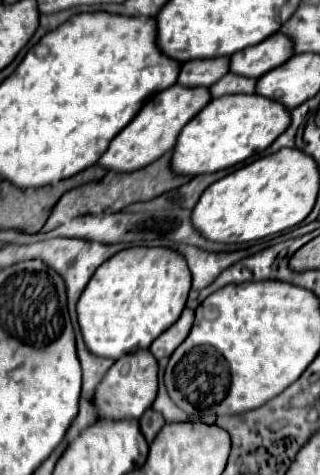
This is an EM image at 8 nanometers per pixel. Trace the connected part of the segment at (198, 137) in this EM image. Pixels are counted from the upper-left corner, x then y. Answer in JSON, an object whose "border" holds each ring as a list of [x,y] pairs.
{"border":[[[257,93],[229,95],[213,99],[181,131],[173,149],[173,169],[185,175],[205,175],[233,167],[251,155],[265,151],[291,125],[291,111],[279,101],[269,101]]]}

